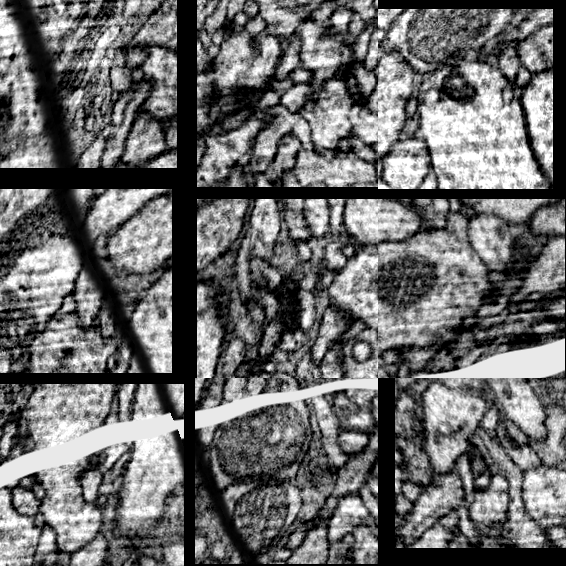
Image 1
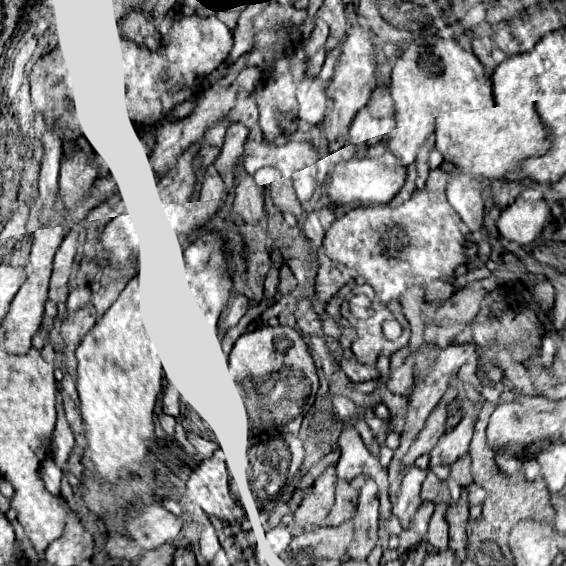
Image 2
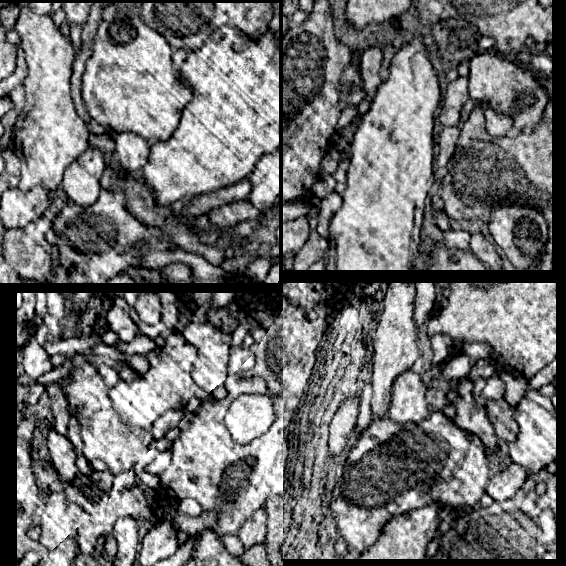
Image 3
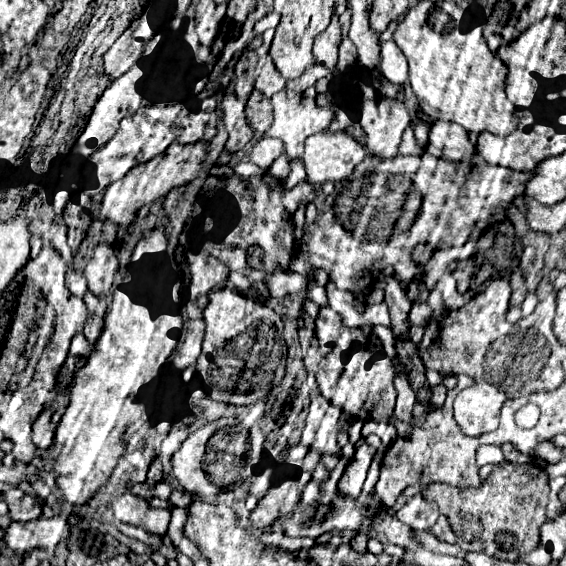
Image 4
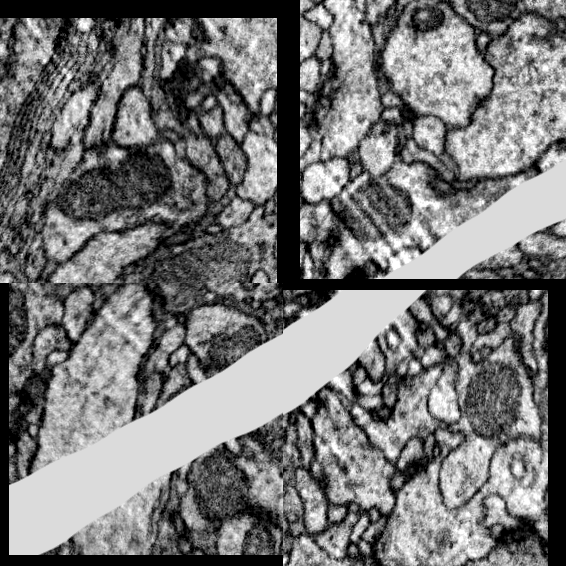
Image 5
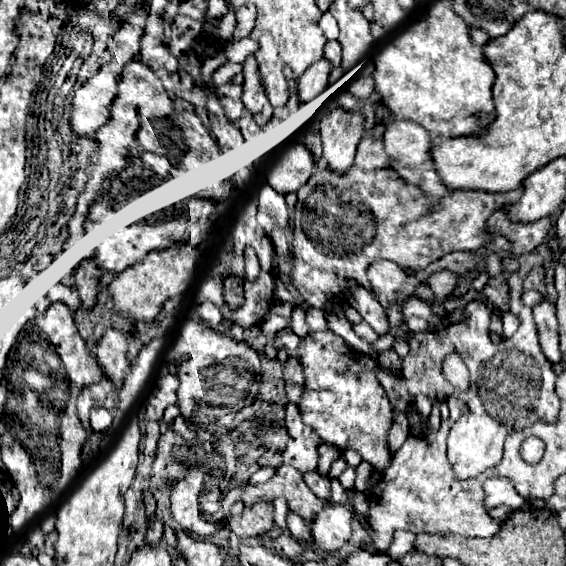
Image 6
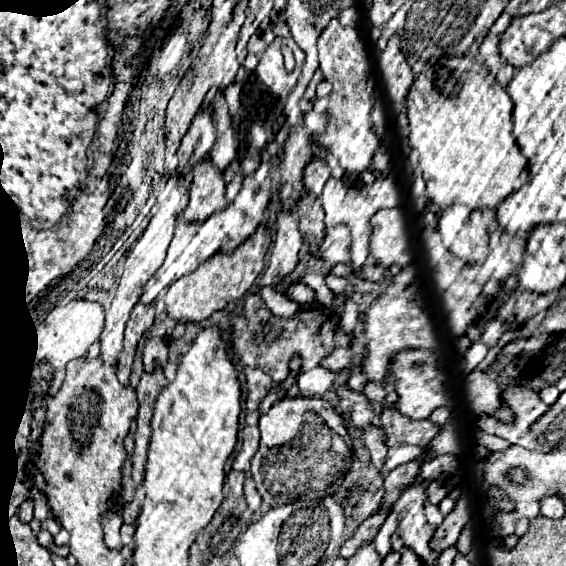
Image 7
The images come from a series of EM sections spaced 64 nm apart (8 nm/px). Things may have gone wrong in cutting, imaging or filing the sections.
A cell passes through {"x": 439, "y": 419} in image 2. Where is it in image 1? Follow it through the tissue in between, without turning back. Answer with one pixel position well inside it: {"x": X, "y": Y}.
{"x": 445, "y": 493}

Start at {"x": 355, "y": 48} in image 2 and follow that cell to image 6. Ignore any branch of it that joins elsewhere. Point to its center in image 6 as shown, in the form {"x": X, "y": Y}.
{"x": 392, "y": 1}

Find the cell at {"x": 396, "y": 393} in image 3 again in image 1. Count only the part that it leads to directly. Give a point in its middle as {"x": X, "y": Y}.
{"x": 147, "y": 141}

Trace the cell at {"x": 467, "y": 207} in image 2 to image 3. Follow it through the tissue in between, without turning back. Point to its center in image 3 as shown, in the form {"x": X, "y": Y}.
{"x": 133, "y": 150}

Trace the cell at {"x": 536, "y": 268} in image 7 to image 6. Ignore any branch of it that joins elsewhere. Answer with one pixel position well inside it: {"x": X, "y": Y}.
{"x": 545, "y": 192}

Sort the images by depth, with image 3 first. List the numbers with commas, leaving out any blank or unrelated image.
3, 5, 6, 4, 7, 1, 2

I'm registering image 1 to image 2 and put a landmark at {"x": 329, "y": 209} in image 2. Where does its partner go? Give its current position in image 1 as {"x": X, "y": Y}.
{"x": 347, "y": 242}

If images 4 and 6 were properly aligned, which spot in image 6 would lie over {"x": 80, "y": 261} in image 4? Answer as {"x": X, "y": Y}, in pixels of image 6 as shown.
{"x": 91, "y": 332}

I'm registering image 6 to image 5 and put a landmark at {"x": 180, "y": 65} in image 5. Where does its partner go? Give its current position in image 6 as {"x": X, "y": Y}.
{"x": 197, "y": 43}

